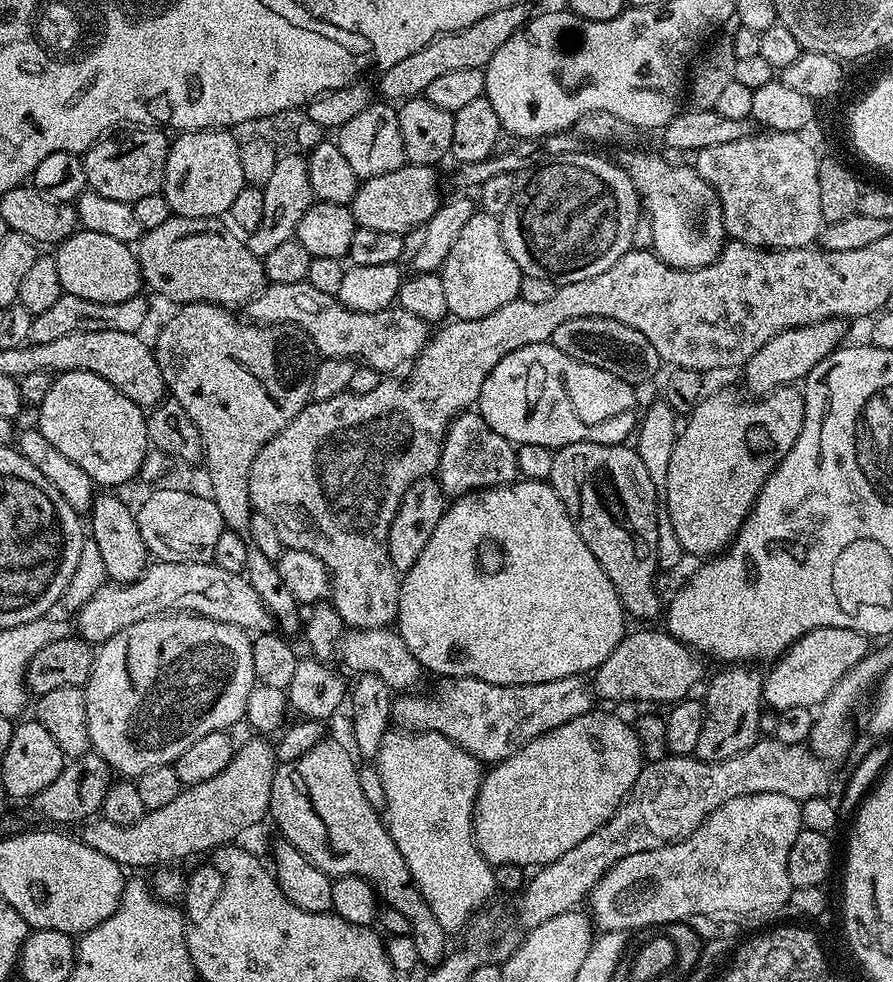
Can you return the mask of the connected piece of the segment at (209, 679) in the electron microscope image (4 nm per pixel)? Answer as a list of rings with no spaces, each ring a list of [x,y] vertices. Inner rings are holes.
[[[174,612],[162,616],[151,616],[142,622],[134,622],[134,626],[126,626],[118,634],[104,641],[95,649],[94,666],[90,670],[88,683],[82,691],[86,702],[86,726],[90,730],[91,751],[101,756],[113,773],[124,778],[135,778],[146,770],[154,770],[154,766],[172,764],[186,750],[186,746],[198,742],[205,734],[214,734],[231,729],[231,724],[241,723],[246,710],[246,698],[250,698],[250,690],[258,681],[254,674],[254,654],[252,653],[252,636],[238,626],[230,626],[230,622],[218,622],[214,618],[193,616],[190,612]]]

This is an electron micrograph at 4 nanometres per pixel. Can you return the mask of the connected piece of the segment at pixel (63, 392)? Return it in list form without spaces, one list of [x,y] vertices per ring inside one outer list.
[[[61,372],[53,379],[46,398],[38,405],[40,421],[38,427],[46,439],[61,452],[70,458],[86,474],[90,474],[93,484],[124,484],[135,476],[141,475],[144,460],[150,454],[148,431],[146,430],[146,416],[142,409],[130,398],[126,398],[117,388],[110,386],[98,374],[93,372]]]

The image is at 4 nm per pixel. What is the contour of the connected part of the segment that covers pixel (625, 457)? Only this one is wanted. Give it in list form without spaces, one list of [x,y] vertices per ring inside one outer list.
[[[574,442],[570,446],[562,446],[555,449],[552,457],[554,458],[554,466],[550,466],[547,483],[552,485],[553,490],[558,494],[558,498],[566,506],[566,510],[570,514],[570,518],[582,538],[582,542],[586,542],[590,554],[594,554],[598,566],[602,566],[602,570],[606,570],[606,578],[610,578],[610,582],[618,594],[620,605],[624,607],[625,613],[629,617],[637,616],[640,622],[655,621],[652,619],[659,612],[661,615],[662,612],[662,600],[660,604],[660,596],[656,593],[656,572],[658,573],[658,493],[654,482],[650,482],[650,474],[646,470],[642,458],[636,452],[635,447],[625,446],[624,444],[599,444],[598,442]]]

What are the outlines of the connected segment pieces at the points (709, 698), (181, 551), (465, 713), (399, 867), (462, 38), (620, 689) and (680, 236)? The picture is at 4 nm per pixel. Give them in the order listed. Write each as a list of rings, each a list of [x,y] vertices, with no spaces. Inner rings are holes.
[[[751,663],[730,664],[721,667],[721,672],[712,680],[708,693],[702,696],[704,701],[704,721],[702,734],[698,734],[698,744],[694,749],[697,760],[722,762],[750,750],[761,739],[760,708],[764,698],[764,676],[759,667]]]
[[[160,488],[157,492],[150,493],[145,498],[144,505],[138,508],[136,521],[149,553],[156,560],[166,562],[209,563],[218,537],[226,531],[222,510],[218,510],[211,495],[199,496],[184,488]]]
[[[454,676],[451,678],[440,678],[435,682],[436,689],[433,692],[428,692],[425,696],[412,696],[416,694],[400,694],[393,699],[392,702],[392,717],[391,723],[395,725],[397,729],[407,730],[409,733],[418,732],[437,732],[440,735],[444,735],[452,743],[456,743],[462,750],[468,751],[470,755],[475,756],[476,759],[483,762],[485,765],[491,766],[493,764],[499,764],[501,760],[510,758],[510,754],[514,754],[522,746],[526,746],[534,738],[538,738],[542,734],[546,734],[550,730],[554,730],[558,726],[562,726],[566,722],[570,722],[574,718],[578,718],[582,714],[593,711],[594,704],[594,692],[590,687],[589,681],[584,676],[571,676],[570,678],[558,678],[557,680],[551,680],[550,682],[534,682],[533,684],[491,684],[490,682],[482,682],[478,678],[470,678],[469,676]]]
[[[325,738],[314,750],[294,762],[277,767],[270,790],[270,820],[280,827],[280,836],[328,877],[361,876],[372,885],[387,907],[399,910],[410,921],[411,938],[419,963],[435,966],[449,955],[450,932],[443,928],[416,889],[406,858],[399,853],[381,813],[364,793],[360,772],[352,756],[332,738]]]
[[[517,2],[514,6],[506,6],[502,10],[494,10],[494,14],[486,14],[486,18],[478,18],[478,22],[474,22],[474,26],[466,26],[457,32],[447,32],[445,36],[436,36],[426,46],[422,46],[422,50],[418,50],[418,54],[410,54],[410,58],[402,58],[402,62],[394,62],[394,66],[383,69],[379,73],[380,88],[378,84],[378,92],[380,92],[385,101],[400,102],[405,98],[419,96],[424,93],[426,86],[430,86],[430,82],[434,82],[434,78],[440,77],[441,74],[447,74],[450,70],[474,70],[475,68],[485,69],[488,67],[490,58],[494,58],[494,54],[498,54],[498,50],[502,47],[502,42],[506,42],[520,28],[524,27],[530,19],[530,11],[524,5],[524,2]]]
[[[640,626],[637,632],[629,631],[620,639],[610,658],[606,658],[606,662],[594,669],[594,692],[599,699],[601,696],[604,700],[641,700],[644,704],[671,706],[677,700],[685,699],[691,693],[688,691],[703,678],[705,661],[681,640],[675,640],[666,630],[660,629],[659,632],[652,627],[656,626]]]
[[[632,152],[626,169],[640,192],[643,211],[654,226],[651,251],[659,260],[672,268],[705,268],[720,259],[726,247],[722,206],[695,167],[671,164],[656,152]]]

